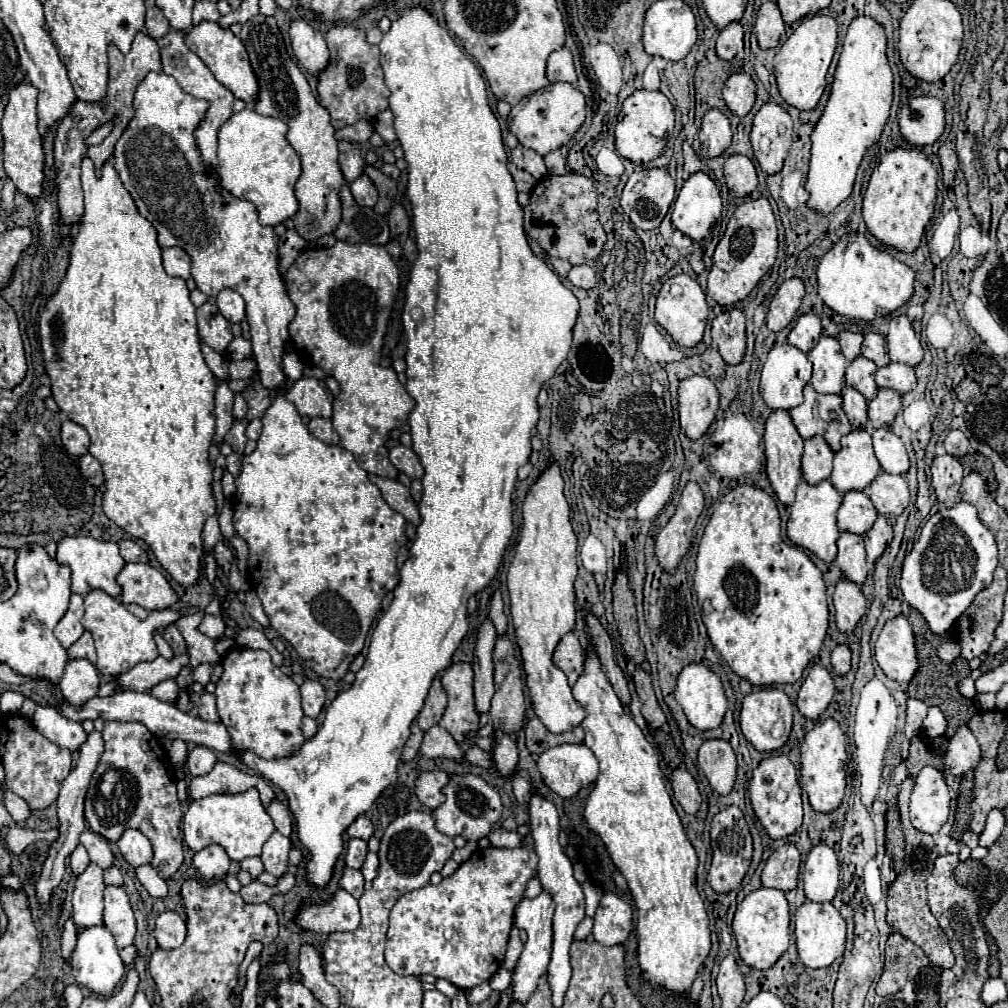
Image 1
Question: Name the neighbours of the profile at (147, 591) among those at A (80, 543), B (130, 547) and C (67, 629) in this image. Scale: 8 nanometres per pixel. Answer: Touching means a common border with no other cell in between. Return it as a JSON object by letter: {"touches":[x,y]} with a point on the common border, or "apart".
{"A":{"touches":[116,580]},"B":{"touches":[136,561]},"C":"apart"}

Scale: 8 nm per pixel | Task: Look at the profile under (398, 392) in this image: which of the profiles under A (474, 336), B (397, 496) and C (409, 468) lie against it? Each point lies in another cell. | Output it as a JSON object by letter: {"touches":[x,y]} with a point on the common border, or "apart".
{"A":{"touches":[413,403]},"B":{"touches":[382,476]},"C":{"touches":[391,462]}}

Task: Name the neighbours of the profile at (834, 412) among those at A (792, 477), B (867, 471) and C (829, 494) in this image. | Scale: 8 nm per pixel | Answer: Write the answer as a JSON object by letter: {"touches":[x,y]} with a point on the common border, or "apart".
{"A":{"touches":[794,425]},"B":{"touches":[840,439]},"C":"apart"}

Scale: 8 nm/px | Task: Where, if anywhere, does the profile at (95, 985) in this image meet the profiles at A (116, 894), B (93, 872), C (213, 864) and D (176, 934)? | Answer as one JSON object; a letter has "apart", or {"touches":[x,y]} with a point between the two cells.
{"A":{"touches":[112,935]},"B":{"touches":[90,926]},"C":"apart","D":"apart"}

